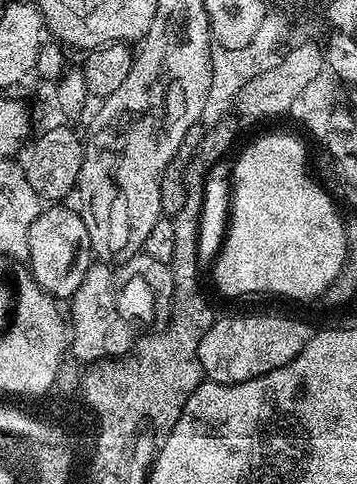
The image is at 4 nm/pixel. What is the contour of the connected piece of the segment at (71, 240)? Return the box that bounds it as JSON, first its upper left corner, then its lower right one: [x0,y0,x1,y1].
[28,203,91,299]

